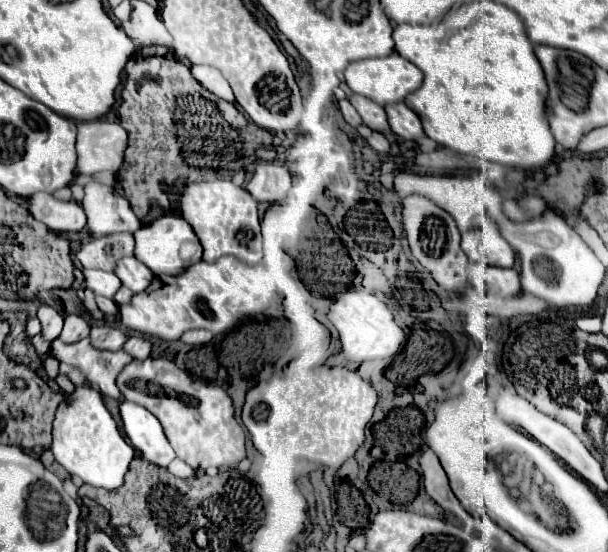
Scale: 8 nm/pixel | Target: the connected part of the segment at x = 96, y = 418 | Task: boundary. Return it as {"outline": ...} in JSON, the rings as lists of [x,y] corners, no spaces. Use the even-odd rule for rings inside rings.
{"outline":[[[76,388],[58,406],[52,436],[54,436],[52,442],[54,458],[66,468],[68,474],[82,478],[82,482],[90,486],[106,490],[118,490],[124,484],[124,476],[136,452],[120,434],[118,424],[104,406],[102,394],[98,390]]]}

